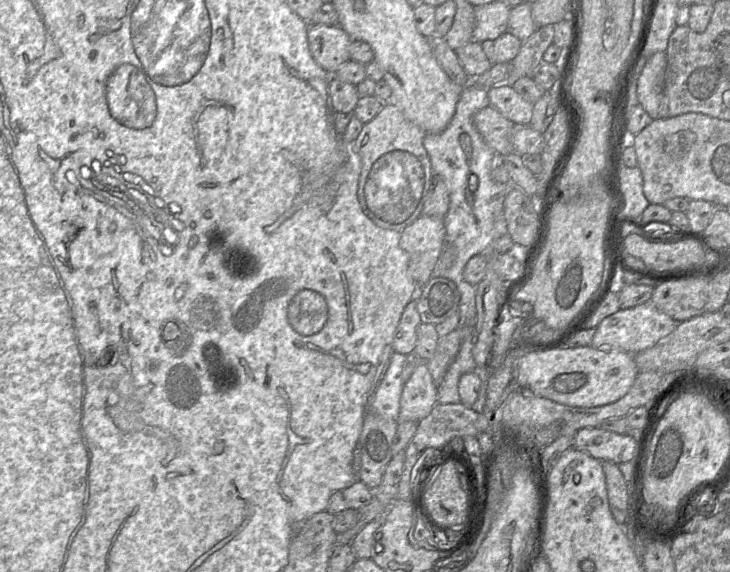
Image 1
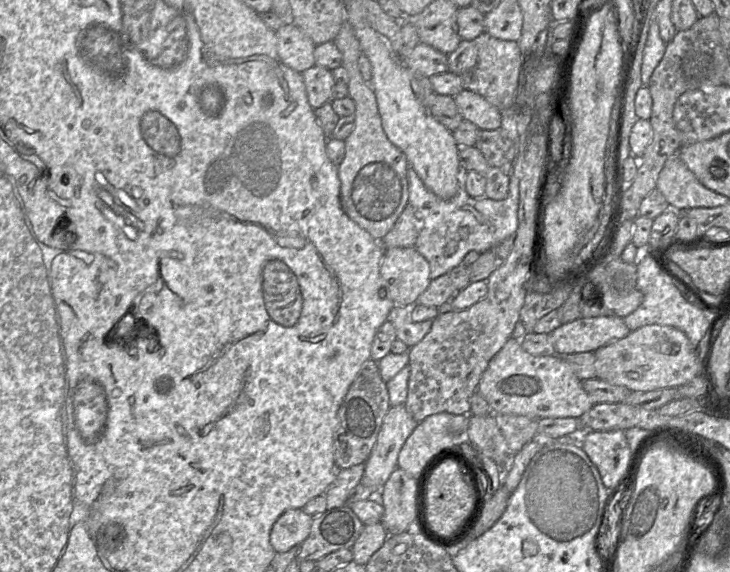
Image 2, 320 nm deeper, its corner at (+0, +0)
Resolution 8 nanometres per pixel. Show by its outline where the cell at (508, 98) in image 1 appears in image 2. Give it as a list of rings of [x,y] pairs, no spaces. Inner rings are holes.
[[[463,89],[454,96],[456,106],[463,119],[479,129],[497,130],[501,126],[501,111],[481,95]]]

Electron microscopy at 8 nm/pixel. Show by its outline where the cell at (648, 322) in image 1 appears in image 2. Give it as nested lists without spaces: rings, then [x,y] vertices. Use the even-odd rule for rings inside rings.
[[[620,317],[580,318],[548,334],[556,355],[593,352],[626,337],[630,329]]]

